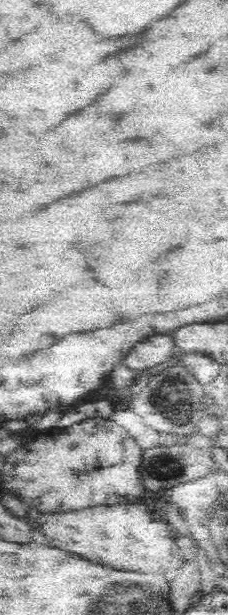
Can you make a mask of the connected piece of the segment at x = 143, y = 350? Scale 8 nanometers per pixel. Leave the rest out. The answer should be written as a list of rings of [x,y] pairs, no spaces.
[[[163,334],[149,338],[145,344],[137,344],[137,348],[123,360],[123,364],[136,371],[148,369],[152,372],[172,362],[177,353],[173,335]]]

